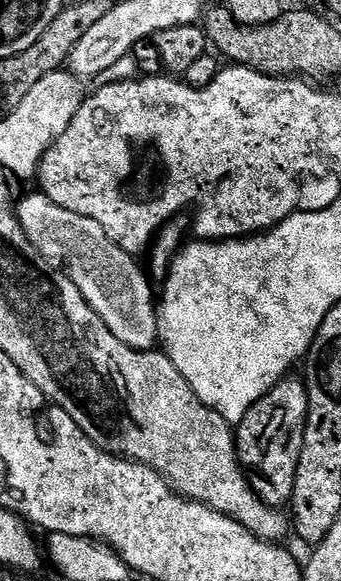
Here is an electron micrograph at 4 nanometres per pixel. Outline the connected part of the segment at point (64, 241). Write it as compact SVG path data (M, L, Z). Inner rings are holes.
M41 193L26 195L19 203L17 200L16 214L27 244L35 247L33 250L43 260L61 268L113 335L137 351L153 351L159 346L156 299L150 296L144 271L142 276L141 269L134 264L135 256L117 247L96 221L60 209L60 205Z

